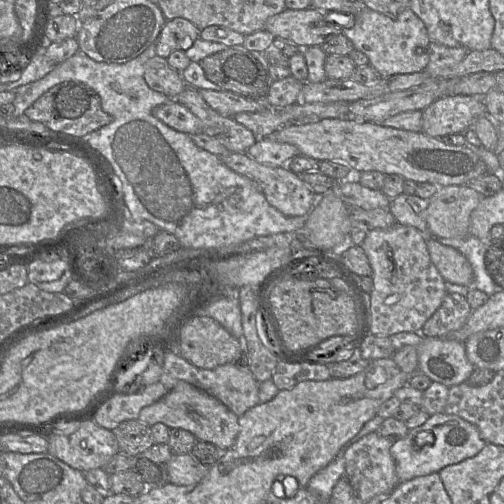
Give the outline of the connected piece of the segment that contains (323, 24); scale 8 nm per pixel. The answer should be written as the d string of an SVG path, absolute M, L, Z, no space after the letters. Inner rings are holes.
M313 7L303 10L292 10L286 8L283 12L270 17L265 29L274 37L282 38L296 44L300 49L309 46L322 46L334 36L342 34L344 27L336 23L327 22L325 16L328 12L322 12Z

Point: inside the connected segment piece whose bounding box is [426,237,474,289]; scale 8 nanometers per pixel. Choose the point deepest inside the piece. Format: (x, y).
(454, 267)

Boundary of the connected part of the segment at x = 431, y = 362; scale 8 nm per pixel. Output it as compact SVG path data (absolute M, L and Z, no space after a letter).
M399 332L391 335L390 340L395 351L407 345L414 346L418 355L418 370L447 387L466 382L475 369L466 356L464 342L456 339L426 337L420 332Z

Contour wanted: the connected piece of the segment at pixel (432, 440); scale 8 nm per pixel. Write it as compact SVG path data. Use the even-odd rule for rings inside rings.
M446 413L429 416L427 421L408 431L403 439L394 441L390 452L396 466L398 483L415 477L438 473L442 468L457 464L478 454L487 442L478 428L463 418ZM425 442L426 444L421 445Z

